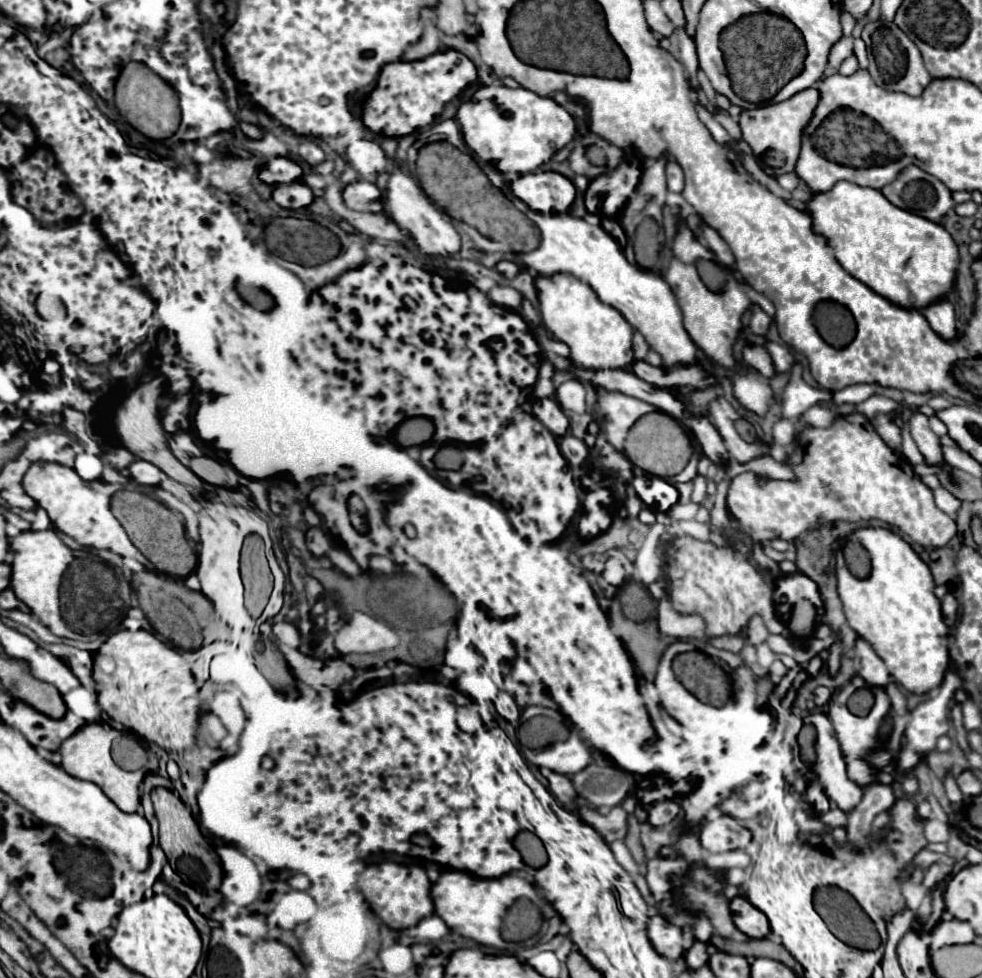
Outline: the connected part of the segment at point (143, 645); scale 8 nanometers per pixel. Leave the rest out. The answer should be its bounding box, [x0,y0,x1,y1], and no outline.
[93,630,199,752]

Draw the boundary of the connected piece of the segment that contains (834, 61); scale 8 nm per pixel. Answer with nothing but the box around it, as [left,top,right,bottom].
[829,38,853,68]

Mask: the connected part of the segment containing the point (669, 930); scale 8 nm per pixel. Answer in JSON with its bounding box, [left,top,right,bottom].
[647,916,683,960]

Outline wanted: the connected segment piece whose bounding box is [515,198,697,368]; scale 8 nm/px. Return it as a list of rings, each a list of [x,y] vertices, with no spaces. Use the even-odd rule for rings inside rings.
[[[519,198],[515,202],[519,210],[531,216],[543,234],[543,242],[539,244],[539,250],[535,250],[535,274],[553,276],[565,272],[589,284],[603,304],[617,308],[627,318],[627,322],[647,338],[649,346],[661,354],[667,368],[695,362],[697,346],[683,328],[681,310],[677,306],[673,290],[657,272],[641,270],[639,266],[629,264],[621,246],[601,226],[591,226],[583,218],[573,216],[573,230],[567,230],[571,224],[567,214],[545,216],[531,210]]]

